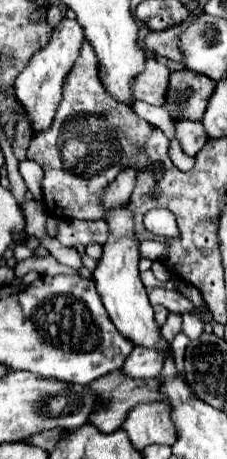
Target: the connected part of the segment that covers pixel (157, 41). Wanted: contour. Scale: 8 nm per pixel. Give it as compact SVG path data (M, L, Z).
M174 25L164 31L150 31L144 39L144 49L150 55L160 55L160 57L166 57L172 61L182 61L182 53L176 43L180 29L182 29L180 25Z

